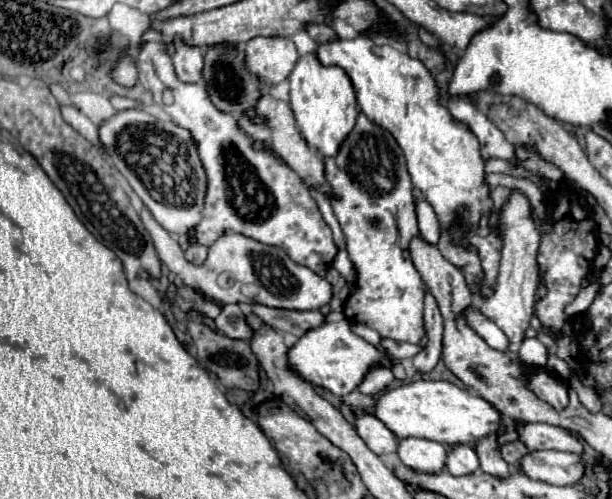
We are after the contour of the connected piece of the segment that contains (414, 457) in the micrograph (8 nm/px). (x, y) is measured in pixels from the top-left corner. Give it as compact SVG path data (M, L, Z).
M403 438L399 440L397 454L405 466L417 472L437 474L445 468L447 448L439 442L431 442L423 438Z

